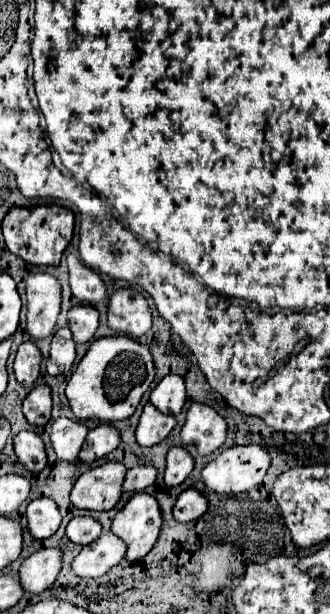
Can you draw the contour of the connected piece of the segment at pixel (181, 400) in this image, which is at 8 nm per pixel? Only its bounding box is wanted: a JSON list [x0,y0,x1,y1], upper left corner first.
[150,374,186,414]

